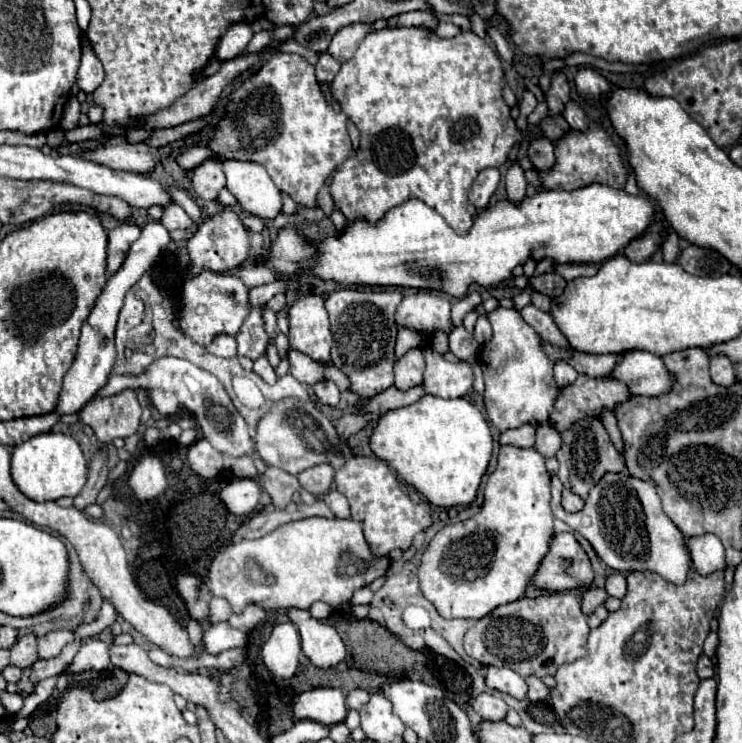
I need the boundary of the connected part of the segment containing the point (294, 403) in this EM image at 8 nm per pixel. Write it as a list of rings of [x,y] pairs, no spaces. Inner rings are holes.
[[[287,398],[277,402],[257,424],[255,450],[271,466],[279,466],[289,474],[299,474],[317,464],[331,464],[335,470],[341,468],[351,456],[351,448],[339,438],[331,420],[313,404]]]

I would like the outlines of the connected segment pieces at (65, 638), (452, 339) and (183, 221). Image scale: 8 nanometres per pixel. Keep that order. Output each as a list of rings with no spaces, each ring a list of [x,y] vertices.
[[[57,630],[57,632],[49,632],[45,636],[39,638],[39,656],[49,660],[59,656],[61,648],[73,640],[73,632],[69,630]]]
[[[457,326],[449,332],[449,350],[461,360],[477,360],[481,344],[469,334],[463,326]]]
[[[173,204],[173,206],[167,206],[165,212],[163,212],[163,218],[161,218],[161,224],[167,228],[167,230],[175,230],[175,228],[181,228],[181,230],[187,230],[191,226],[191,218],[187,216],[187,212]]]

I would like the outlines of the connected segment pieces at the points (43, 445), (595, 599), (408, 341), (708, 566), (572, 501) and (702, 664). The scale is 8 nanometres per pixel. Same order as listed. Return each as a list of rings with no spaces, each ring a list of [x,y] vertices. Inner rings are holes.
[[[43,432],[11,450],[11,478],[15,486],[35,502],[57,500],[61,496],[75,498],[85,486],[87,462],[75,438],[59,432]]]
[[[589,588],[589,590],[583,594],[583,600],[581,600],[583,614],[589,616],[589,614],[591,614],[597,606],[601,606],[605,600],[607,600],[605,588]]]
[[[401,326],[399,328],[399,334],[397,334],[397,344],[395,344],[395,356],[401,358],[409,348],[415,348],[423,342],[423,334],[417,332],[417,330],[411,330],[407,326]]]
[[[715,534],[683,536],[683,544],[689,550],[693,568],[701,576],[709,576],[711,572],[725,568],[725,548]]]
[[[563,490],[563,508],[565,512],[579,512],[583,508],[585,500],[575,496],[571,490]]]
[[[703,654],[701,658],[699,658],[699,662],[697,662],[697,674],[699,674],[699,678],[711,678],[713,674],[715,674],[715,670],[713,670],[713,662]]]

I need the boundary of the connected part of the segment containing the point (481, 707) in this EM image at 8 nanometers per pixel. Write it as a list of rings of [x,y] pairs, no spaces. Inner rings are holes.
[[[483,692],[479,694],[475,700],[473,700],[473,710],[483,718],[483,720],[489,720],[489,722],[497,722],[497,720],[503,720],[505,714],[507,714],[507,704],[499,698],[499,696],[493,696],[489,692]]]

